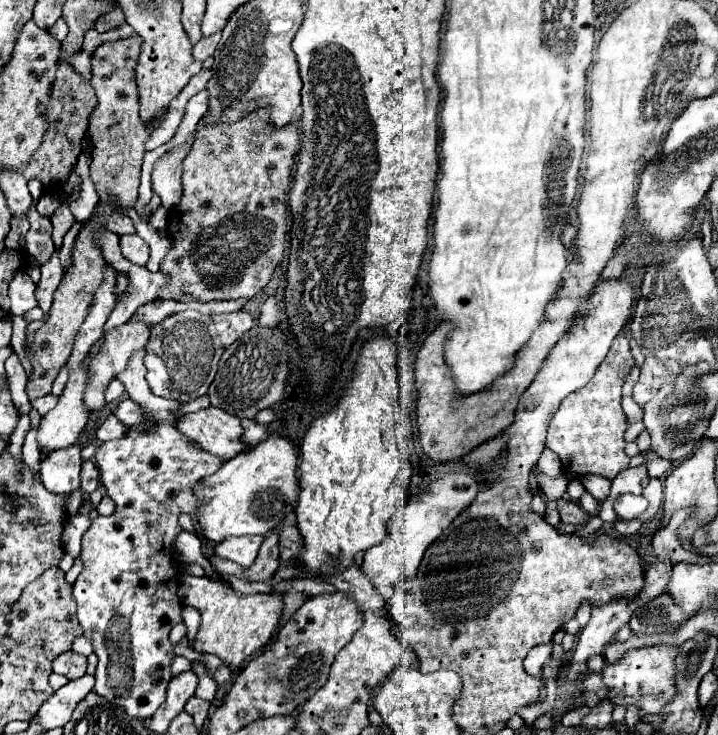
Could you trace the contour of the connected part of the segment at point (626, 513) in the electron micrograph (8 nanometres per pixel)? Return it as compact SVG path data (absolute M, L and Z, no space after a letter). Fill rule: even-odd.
M621 495L615 499L615 513L623 521L631 521L647 509L647 499L641 495Z

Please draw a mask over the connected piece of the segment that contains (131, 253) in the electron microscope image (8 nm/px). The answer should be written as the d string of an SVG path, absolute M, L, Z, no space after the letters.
M123 235L120 237L119 245L125 259L137 265L145 265L149 261L149 245L139 235Z

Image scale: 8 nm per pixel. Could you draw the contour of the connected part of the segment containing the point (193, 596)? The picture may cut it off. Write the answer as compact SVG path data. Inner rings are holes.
M183 575L179 579L177 595L181 597L183 605L197 607L201 613L193 649L197 653L217 655L231 669L241 667L245 657L269 643L271 633L277 629L279 617L283 613L281 595L239 595L229 583L219 579Z

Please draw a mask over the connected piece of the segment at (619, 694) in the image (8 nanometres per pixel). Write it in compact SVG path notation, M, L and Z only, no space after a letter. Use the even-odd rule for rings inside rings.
M663 643L655 645L645 645L639 649L627 649L625 655L615 663L615 665L605 665L601 671L603 675L603 685L607 687L607 699L613 701L615 705L637 705L645 713L659 713L669 701L675 697L675 657L679 649L659 649L665 647Z

